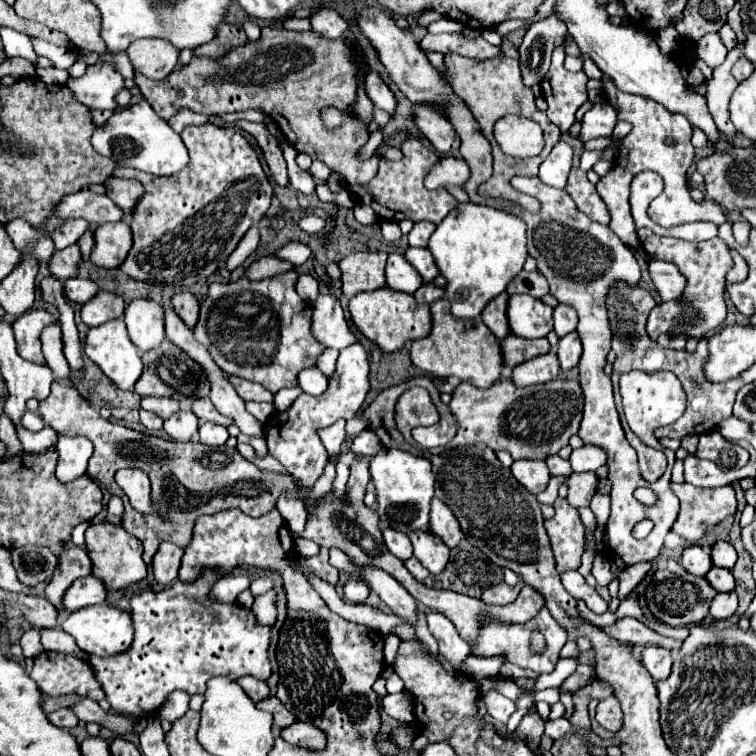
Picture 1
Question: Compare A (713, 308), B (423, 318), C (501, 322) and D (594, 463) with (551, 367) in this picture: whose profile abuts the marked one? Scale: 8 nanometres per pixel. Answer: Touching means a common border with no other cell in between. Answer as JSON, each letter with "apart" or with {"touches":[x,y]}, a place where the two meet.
{"A":"apart","B":"apart","C":"apart","D":"apart"}

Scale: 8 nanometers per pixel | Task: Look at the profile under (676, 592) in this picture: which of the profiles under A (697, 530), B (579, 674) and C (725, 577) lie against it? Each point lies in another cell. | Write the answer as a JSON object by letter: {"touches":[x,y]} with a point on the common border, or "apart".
{"A":"apart","B":"apart","C":{"touches":[710,585]}}

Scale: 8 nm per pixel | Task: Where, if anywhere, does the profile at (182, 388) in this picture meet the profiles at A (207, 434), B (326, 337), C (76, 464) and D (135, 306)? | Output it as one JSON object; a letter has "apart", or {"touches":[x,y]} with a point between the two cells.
{"A":"apart","B":"apart","C":"apart","D":{"touches":[154,347]}}

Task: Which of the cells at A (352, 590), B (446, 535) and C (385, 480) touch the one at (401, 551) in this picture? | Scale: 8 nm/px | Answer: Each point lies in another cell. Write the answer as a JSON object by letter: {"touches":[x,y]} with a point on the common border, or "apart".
{"A":"apart","B":"apart","C":{"touches":[395,530]}}

